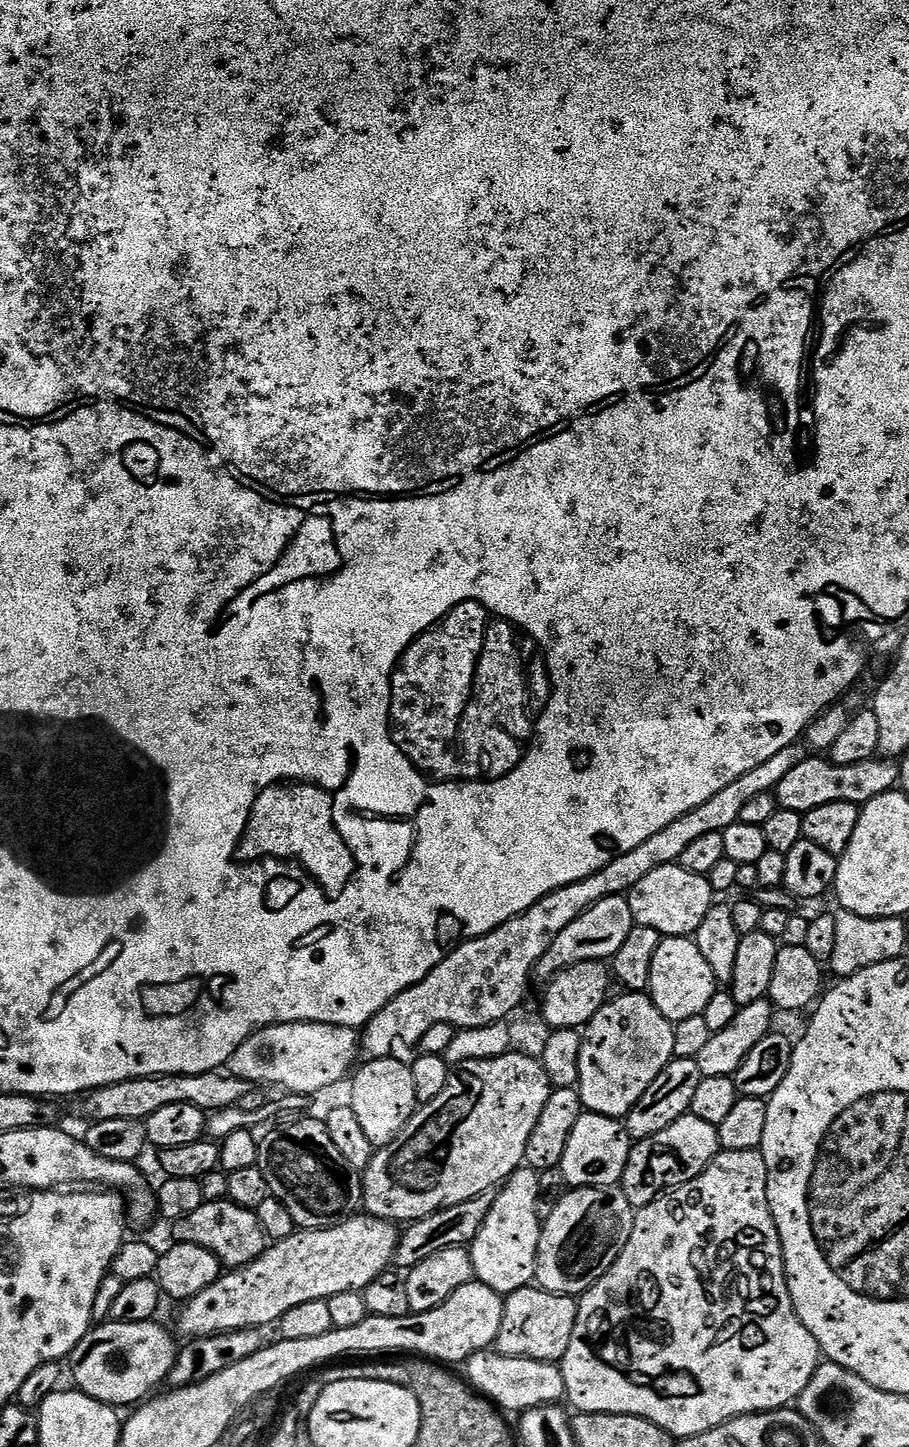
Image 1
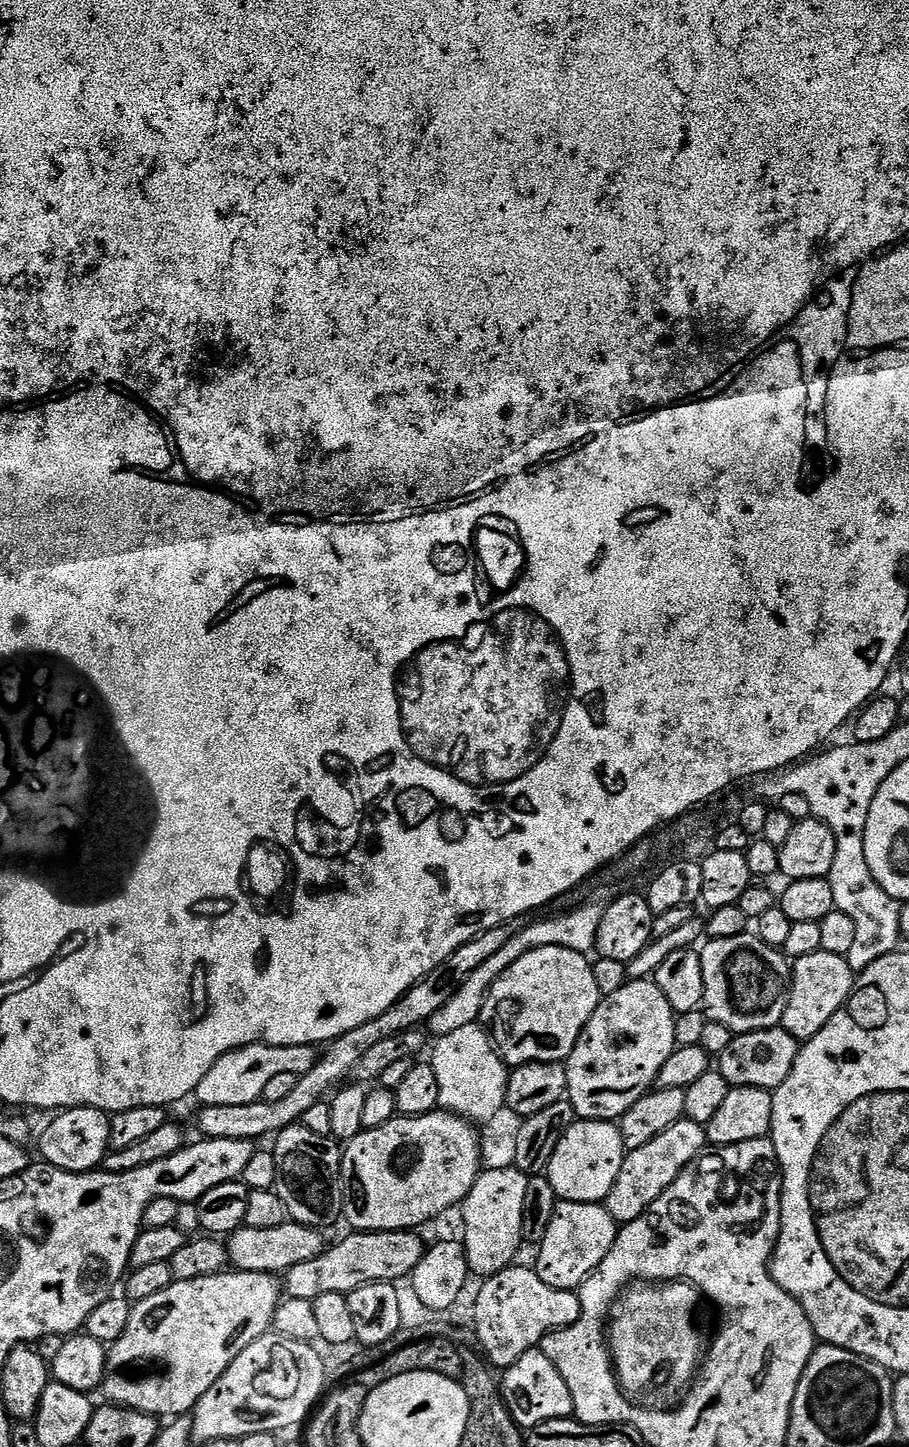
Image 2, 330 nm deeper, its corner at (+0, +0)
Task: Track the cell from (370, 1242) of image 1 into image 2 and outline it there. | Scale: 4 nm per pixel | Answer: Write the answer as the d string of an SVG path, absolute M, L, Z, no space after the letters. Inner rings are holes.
M225 1270L206 1278L175 1281L151 1298L135 1301L122 1338L107 1349L102 1392L111 1403L133 1408L146 1416L175 1418L191 1413L202 1394L226 1374L230 1362L234 1362L250 1342L269 1335L274 1310L281 1299L282 1284L273 1273Z

